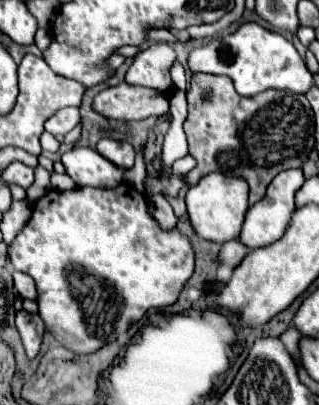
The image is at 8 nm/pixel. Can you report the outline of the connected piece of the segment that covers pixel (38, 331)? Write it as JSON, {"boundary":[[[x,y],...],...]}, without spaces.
{"boundary":[[[18,310],[16,312],[16,328],[20,332],[26,356],[32,360],[40,350],[40,342],[42,342],[42,336],[44,336],[44,322],[40,320],[38,314]]]}

